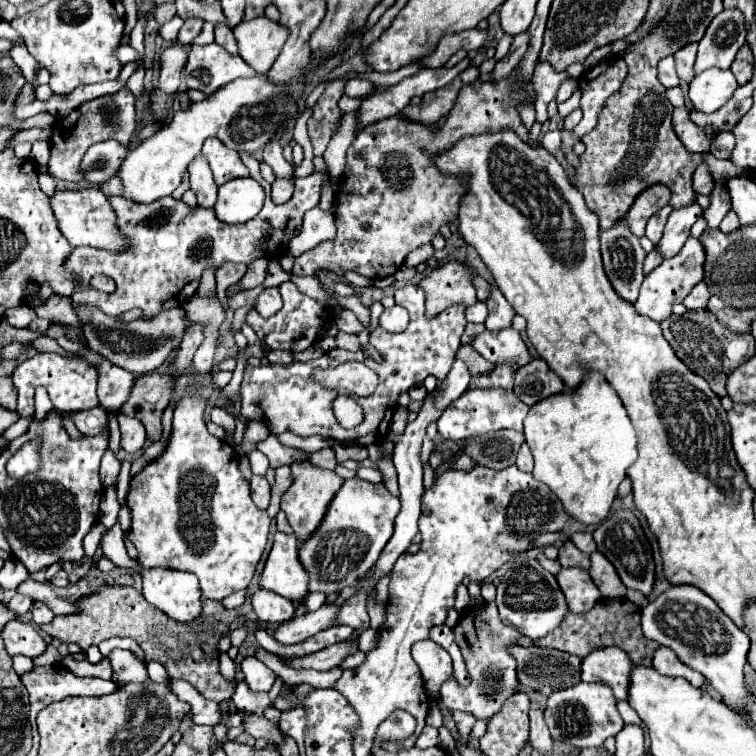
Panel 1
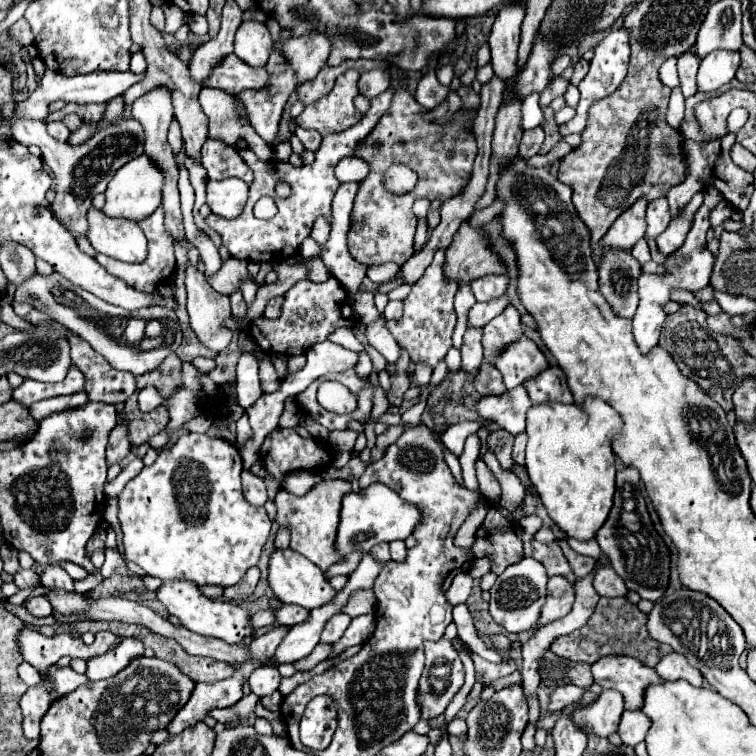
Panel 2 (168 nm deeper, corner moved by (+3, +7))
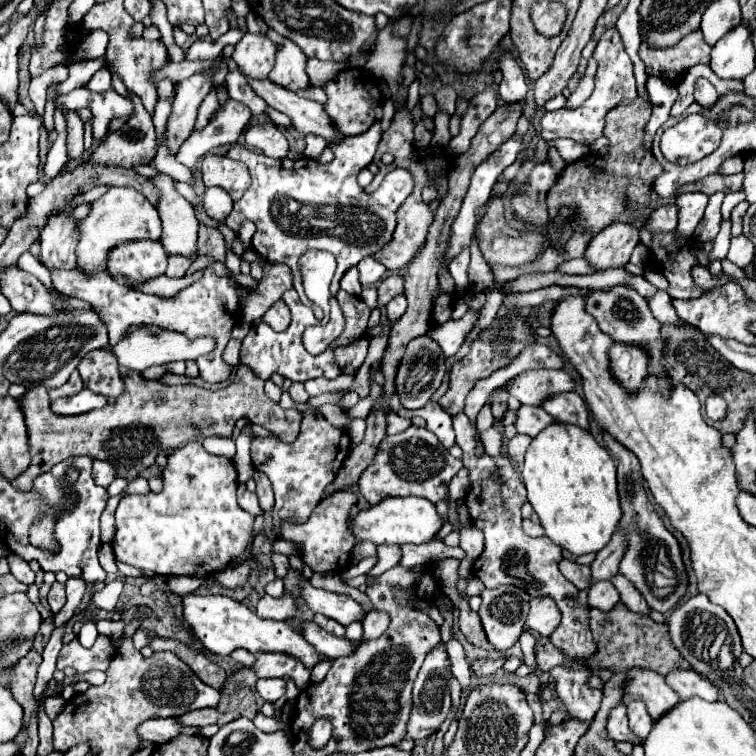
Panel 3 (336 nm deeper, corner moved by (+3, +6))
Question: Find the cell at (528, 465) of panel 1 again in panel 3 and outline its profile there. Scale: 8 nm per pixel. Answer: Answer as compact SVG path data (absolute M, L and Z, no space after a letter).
M514 435L508 443L508 457L520 465L524 461L524 453L526 453L530 441L532 441L532 437L528 437L528 435Z

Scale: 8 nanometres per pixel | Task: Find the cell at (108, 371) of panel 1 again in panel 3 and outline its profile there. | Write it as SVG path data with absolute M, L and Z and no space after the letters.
M94 349L86 353L78 365L84 387L104 397L120 397L124 393L124 379L120 377L116 357L108 349Z

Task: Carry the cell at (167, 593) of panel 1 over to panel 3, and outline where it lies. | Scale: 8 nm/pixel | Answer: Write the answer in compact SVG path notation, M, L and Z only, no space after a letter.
M188 593L182 597L182 607L184 607L184 619L190 625L194 637L200 639L200 643L208 651L212 651L220 657L226 657L234 649L242 647L242 649L248 649L252 653L258 653L258 651L290 653L292 657L300 659L306 669L312 669L320 661L320 655L314 651L314 647L302 637L302 633L294 631L288 623L260 619L246 605L242 605L230 597L222 597L222 595L206 595L204 597L204 595Z

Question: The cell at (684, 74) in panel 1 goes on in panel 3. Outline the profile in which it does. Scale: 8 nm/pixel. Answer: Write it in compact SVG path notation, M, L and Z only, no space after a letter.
M698 79L694 85L694 101L698 101L700 105L712 105L718 99L718 93L714 89L714 85L710 81Z

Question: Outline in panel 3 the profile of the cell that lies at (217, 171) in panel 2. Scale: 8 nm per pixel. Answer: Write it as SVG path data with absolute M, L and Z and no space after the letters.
M206 155L202 159L202 181L206 187L216 185L226 189L234 201L238 201L248 185L252 185L248 167L222 155Z

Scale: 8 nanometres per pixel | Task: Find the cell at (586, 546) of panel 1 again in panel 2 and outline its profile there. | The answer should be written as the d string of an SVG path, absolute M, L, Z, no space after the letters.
M568 538L568 544L570 544L572 550L576 550L576 552L582 554L582 556L590 556L590 558L594 558L594 560L598 560L598 558L602 556L600 546L596 544L596 540L590 540L590 542L578 542L578 540Z

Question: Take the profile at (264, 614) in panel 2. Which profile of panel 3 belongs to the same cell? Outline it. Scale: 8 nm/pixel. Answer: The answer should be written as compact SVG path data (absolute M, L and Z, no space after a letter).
M284 593L280 599L274 599L270 595L264 595L258 601L256 607L256 615L264 617L264 619L272 619L272 621L286 621L290 617L296 615L296 605L294 605L294 597Z

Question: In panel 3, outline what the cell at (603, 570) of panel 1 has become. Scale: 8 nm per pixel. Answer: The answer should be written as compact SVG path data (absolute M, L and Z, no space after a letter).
M598 581L596 585L590 587L588 601L590 601L590 607L610 611L620 601L620 597L618 597L618 591L612 585L612 581Z

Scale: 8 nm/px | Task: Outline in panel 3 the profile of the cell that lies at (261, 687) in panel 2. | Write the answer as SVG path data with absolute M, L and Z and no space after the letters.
M258 679L256 691L264 701L278 701L286 693L286 681L284 679Z

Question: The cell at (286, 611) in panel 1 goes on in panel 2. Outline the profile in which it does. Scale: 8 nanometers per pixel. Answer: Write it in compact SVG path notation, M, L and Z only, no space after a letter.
M282 604L282 608L278 608L274 612L276 612L276 620L284 626L290 626L290 628L306 622L306 618L310 616L310 612L306 608L300 608L300 606L294 606L294 604Z

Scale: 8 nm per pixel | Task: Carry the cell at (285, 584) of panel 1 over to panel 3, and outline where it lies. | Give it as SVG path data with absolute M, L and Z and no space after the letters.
M304 575L298 581L298 589L300 589L302 601L312 611L330 617L330 619L342 623L344 627L350 625L356 619L364 619L364 611L360 609L360 605L352 597L330 593L330 591L324 591L324 589L316 589L316 587L310 585L310 581Z

